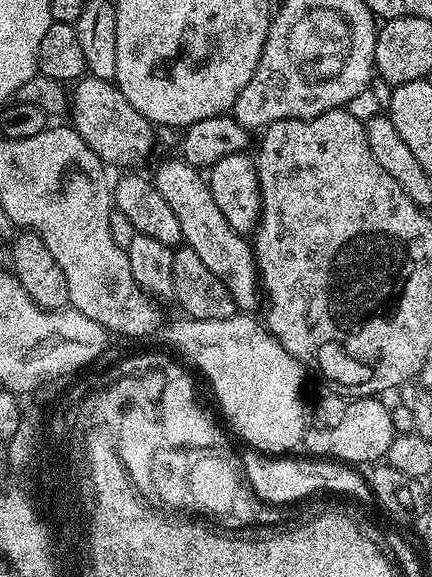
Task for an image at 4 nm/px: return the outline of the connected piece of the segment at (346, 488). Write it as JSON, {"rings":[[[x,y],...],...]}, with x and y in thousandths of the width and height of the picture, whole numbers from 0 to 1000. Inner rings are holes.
{"rings":[[[586,780],[567,782],[558,789],[572,832],[606,870],[653,880],[657,873],[681,873],[731,856],[787,856],[817,860],[829,870],[859,872],[863,868],[854,834],[843,825],[836,827],[826,820],[831,816],[813,806],[799,806],[789,799],[771,799],[762,794],[685,792],[620,792]]]}

